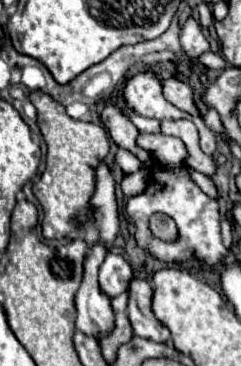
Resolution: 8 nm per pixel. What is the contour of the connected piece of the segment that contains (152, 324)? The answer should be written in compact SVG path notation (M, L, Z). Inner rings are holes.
M132 278L130 282L130 300L128 300L128 318L134 328L134 334L140 338L148 338L154 342L168 342L172 338L170 330L156 320L150 302L152 302L152 286L146 280Z

